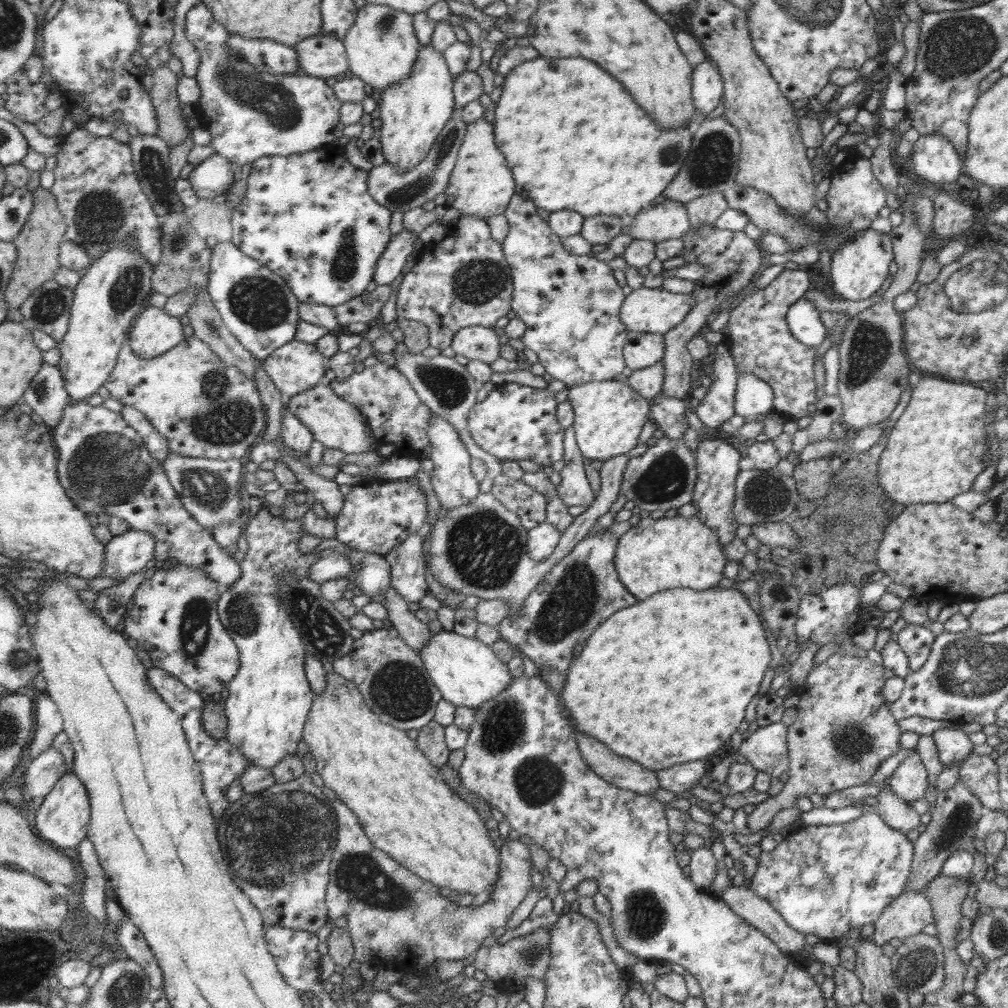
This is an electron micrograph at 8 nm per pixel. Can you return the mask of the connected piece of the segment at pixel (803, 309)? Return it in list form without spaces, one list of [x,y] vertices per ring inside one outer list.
[[[804,298],[792,304],[788,309],[787,324],[796,340],[809,347],[819,347],[824,342],[827,331],[819,313],[814,304]]]

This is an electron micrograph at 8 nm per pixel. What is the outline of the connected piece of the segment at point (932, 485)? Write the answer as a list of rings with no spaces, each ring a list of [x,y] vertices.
[[[924,375],[914,386],[908,405],[892,428],[878,462],[878,478],[883,491],[900,504],[951,501],[958,494],[972,490],[976,476],[984,470],[982,456],[986,444],[986,396],[988,388],[968,382],[950,382],[939,376]]]

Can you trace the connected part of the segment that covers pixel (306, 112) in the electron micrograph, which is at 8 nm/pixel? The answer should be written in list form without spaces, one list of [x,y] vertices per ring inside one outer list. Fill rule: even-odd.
[[[202,1],[196,3],[186,14],[185,18],[185,28],[184,32],[186,38],[196,47],[199,52],[200,66],[194,76],[200,86],[200,101],[196,102],[194,109],[196,109],[196,116],[201,121],[201,126],[206,128],[210,135],[212,136],[212,144],[210,145],[213,149],[213,153],[220,154],[223,158],[232,162],[234,166],[250,164],[257,159],[268,157],[268,156],[291,156],[292,154],[303,154],[304,152],[309,152],[310,150],[315,150],[320,148],[325,144],[336,142],[335,135],[332,133],[332,129],[340,122],[340,108],[343,105],[340,99],[336,97],[334,89],[328,86],[323,78],[318,78],[315,76],[308,76],[304,74],[284,74],[284,76],[276,76],[276,74],[268,74],[266,72],[260,72],[257,68],[254,68],[252,64],[244,62],[242,58],[230,58],[226,51],[228,51],[228,44],[226,44],[226,39],[230,33],[226,30],[226,27],[222,26],[212,15],[212,11],[208,9],[208,6],[204,5]]]

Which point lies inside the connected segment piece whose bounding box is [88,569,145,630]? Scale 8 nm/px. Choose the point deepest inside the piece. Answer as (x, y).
(111, 603)

